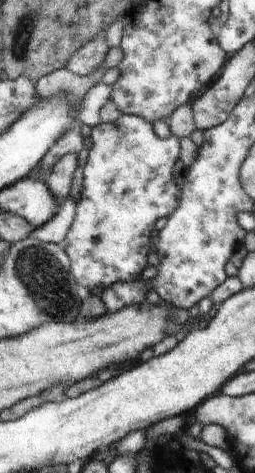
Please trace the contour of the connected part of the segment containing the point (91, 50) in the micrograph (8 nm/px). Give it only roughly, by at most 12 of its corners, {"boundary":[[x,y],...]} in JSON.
{"boundary":[[106,31],[67,58],[64,67],[86,77],[104,63]]}

